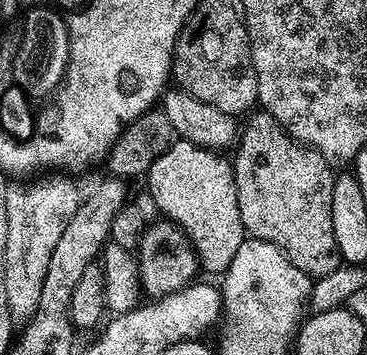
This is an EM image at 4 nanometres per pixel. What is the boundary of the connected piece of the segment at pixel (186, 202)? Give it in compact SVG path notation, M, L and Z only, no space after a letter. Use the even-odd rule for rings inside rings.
M183 139L173 140L170 148L153 163L147 171L146 192L151 195L157 210L167 220L173 221L190 239L196 252L196 259L201 270L222 275L234 263L234 255L238 255L238 247L246 240L242 215L238 215L238 195L236 180L232 174L232 161L227 156L211 149L203 149Z

